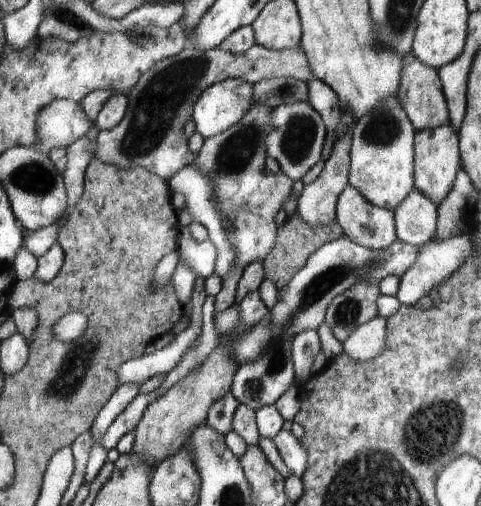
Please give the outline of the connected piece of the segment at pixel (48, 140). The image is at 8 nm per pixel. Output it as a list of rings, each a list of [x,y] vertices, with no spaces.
[[[68,98],[45,104],[37,114],[37,144],[35,148],[49,155],[53,148],[67,148],[91,130],[93,122],[85,118],[78,101]]]

